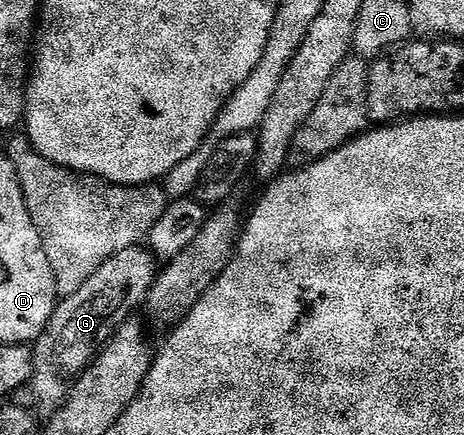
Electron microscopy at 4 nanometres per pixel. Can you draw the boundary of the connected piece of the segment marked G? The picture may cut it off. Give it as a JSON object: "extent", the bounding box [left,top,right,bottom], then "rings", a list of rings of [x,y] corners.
{"extent":[30,245,158,419],"rings":[[[135,245],[118,251],[82,283],[74,295],[57,304],[51,319],[31,346],[32,380],[30,382],[41,418],[47,419],[64,406],[73,383],[96,360],[100,350],[116,333],[116,328],[145,304],[158,272],[158,262],[147,248]]]}

